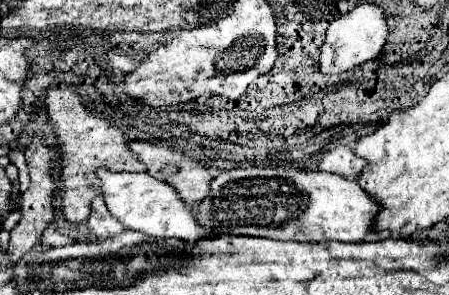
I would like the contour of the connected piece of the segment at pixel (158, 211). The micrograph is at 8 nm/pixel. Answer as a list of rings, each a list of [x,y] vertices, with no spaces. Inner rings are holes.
[[[99,171],[101,173],[101,187],[103,187],[103,197],[105,203],[127,229],[135,229],[141,233],[147,233],[157,239],[165,237],[177,237],[185,241],[199,241],[205,237],[205,229],[197,221],[197,215],[193,207],[189,207],[177,193],[177,189],[161,179],[151,177],[147,171],[143,173],[111,173],[111,171]]]

